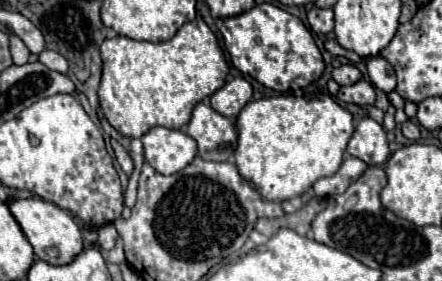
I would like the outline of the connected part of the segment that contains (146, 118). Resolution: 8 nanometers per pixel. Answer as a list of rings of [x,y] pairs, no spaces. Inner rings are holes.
[[[202,16],[186,22],[168,42],[154,44],[114,36],[102,42],[100,54],[104,62],[98,88],[100,108],[112,128],[128,138],[142,138],[154,126],[182,128],[194,106],[220,90],[228,74],[218,40]]]

